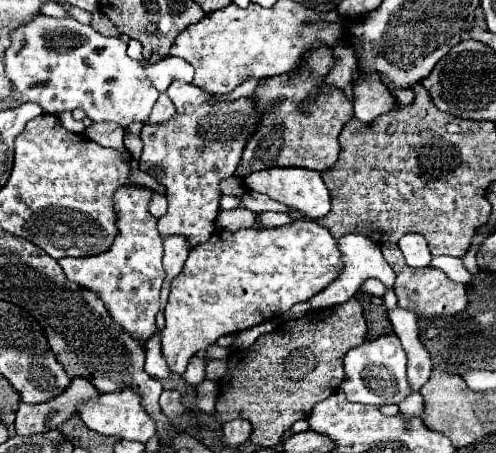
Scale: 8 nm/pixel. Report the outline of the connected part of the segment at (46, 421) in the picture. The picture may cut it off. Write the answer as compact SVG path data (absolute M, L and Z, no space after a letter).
M74 377L70 385L54 399L38 405L28 405L20 401L18 413L16 413L16 433L18 435L36 435L46 433L50 429L56 429L66 419L78 413L78 407L84 401L96 399L102 393L92 385L92 381L84 377Z

